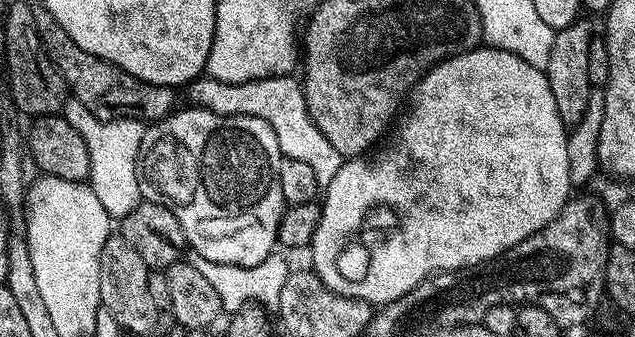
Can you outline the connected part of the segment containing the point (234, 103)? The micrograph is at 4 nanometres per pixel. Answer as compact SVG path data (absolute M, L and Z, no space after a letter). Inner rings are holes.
M202 75L189 84L187 91L193 104L221 116L252 116L267 121L276 133L283 158L307 162L313 169L318 185L326 188L341 169L344 157L316 129L307 111L301 82L294 78L292 75L277 75L250 82L228 83Z

